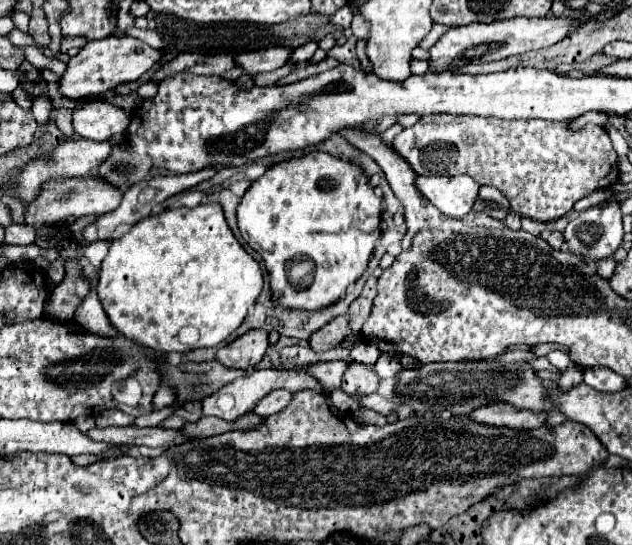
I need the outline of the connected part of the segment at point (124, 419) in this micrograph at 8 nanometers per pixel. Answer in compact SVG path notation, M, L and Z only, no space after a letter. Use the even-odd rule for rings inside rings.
M116 409L104 410L95 417L95 423L98 427L128 426L133 424L133 421L133 417Z

